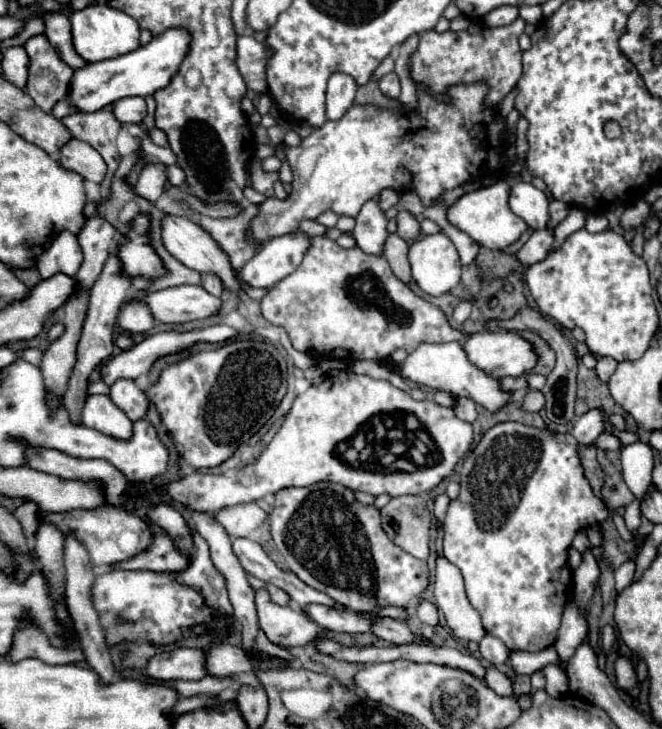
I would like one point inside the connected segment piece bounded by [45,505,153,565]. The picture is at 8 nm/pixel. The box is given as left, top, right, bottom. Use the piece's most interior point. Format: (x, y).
(111, 534)

